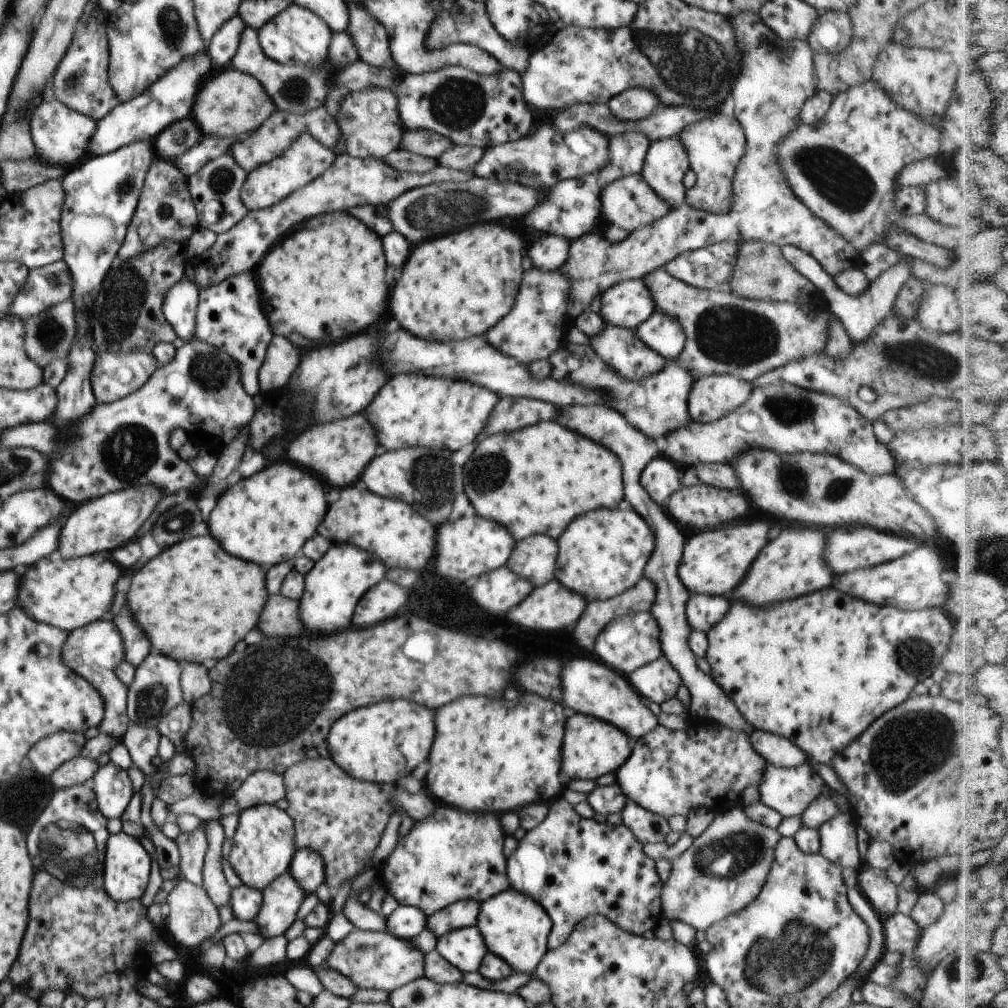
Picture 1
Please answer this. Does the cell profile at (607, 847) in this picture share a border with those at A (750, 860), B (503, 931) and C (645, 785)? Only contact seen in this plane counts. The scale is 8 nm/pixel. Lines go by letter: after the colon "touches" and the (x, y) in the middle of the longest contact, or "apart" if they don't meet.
A: touches (661, 902)
B: touches (543, 909)
C: apart

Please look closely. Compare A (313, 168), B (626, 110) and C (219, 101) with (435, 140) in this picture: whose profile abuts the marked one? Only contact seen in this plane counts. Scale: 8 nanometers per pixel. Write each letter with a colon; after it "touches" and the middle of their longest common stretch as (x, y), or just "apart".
A: apart
B: apart
C: apart

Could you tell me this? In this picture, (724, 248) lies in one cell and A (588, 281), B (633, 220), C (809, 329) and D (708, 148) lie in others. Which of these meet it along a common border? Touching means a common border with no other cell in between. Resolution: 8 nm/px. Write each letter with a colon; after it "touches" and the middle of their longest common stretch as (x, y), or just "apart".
A: touches (701, 247)
B: apart
C: touches (688, 283)
D: apart

